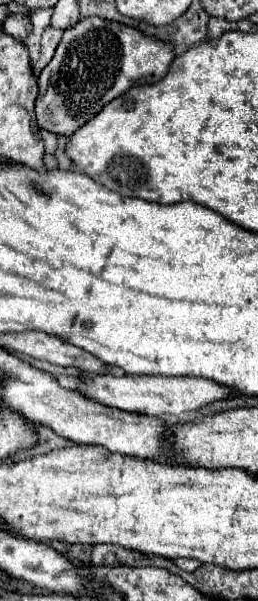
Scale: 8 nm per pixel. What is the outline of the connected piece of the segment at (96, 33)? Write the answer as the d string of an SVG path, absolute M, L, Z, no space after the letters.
M100 17L80 19L74 27L64 31L52 61L38 75L38 85L40 85L40 95L36 101L38 125L40 129L46 129L50 133L70 137L78 127L90 121L106 103L122 95L124 89L130 89L140 83L160 81L168 73L172 61L174 61L174 47L168 41L148 37L130 25L114 23L108 19L100 19Z

